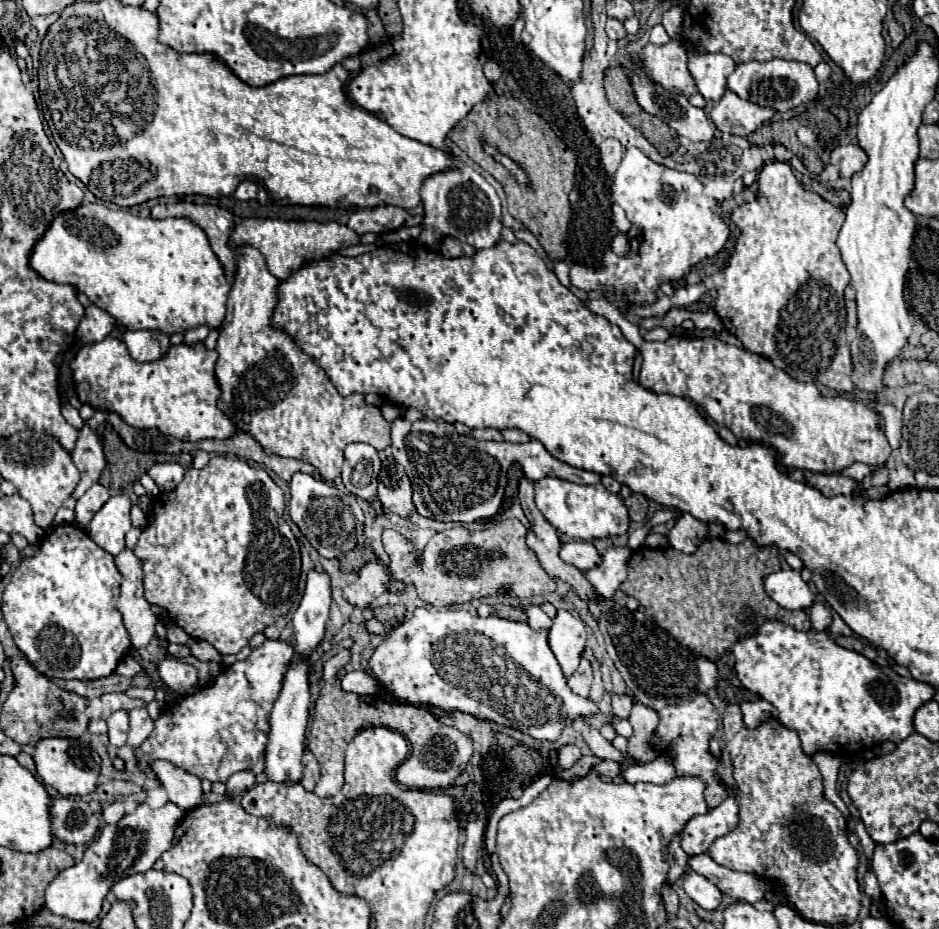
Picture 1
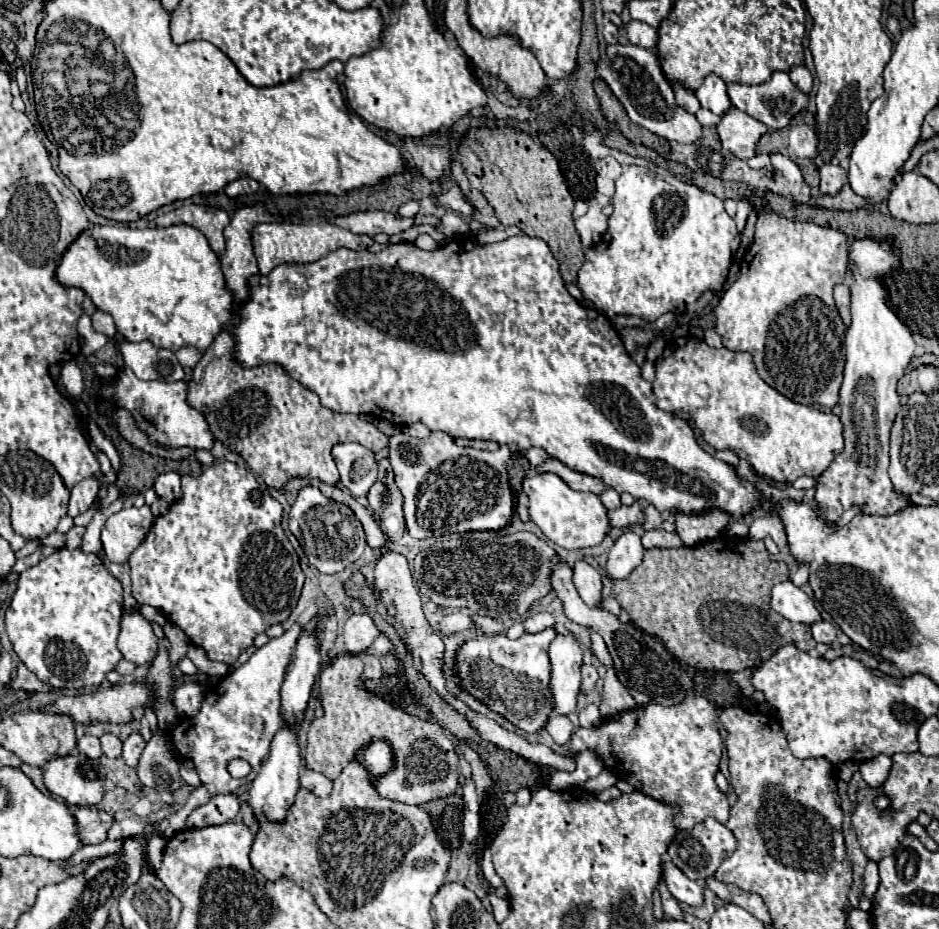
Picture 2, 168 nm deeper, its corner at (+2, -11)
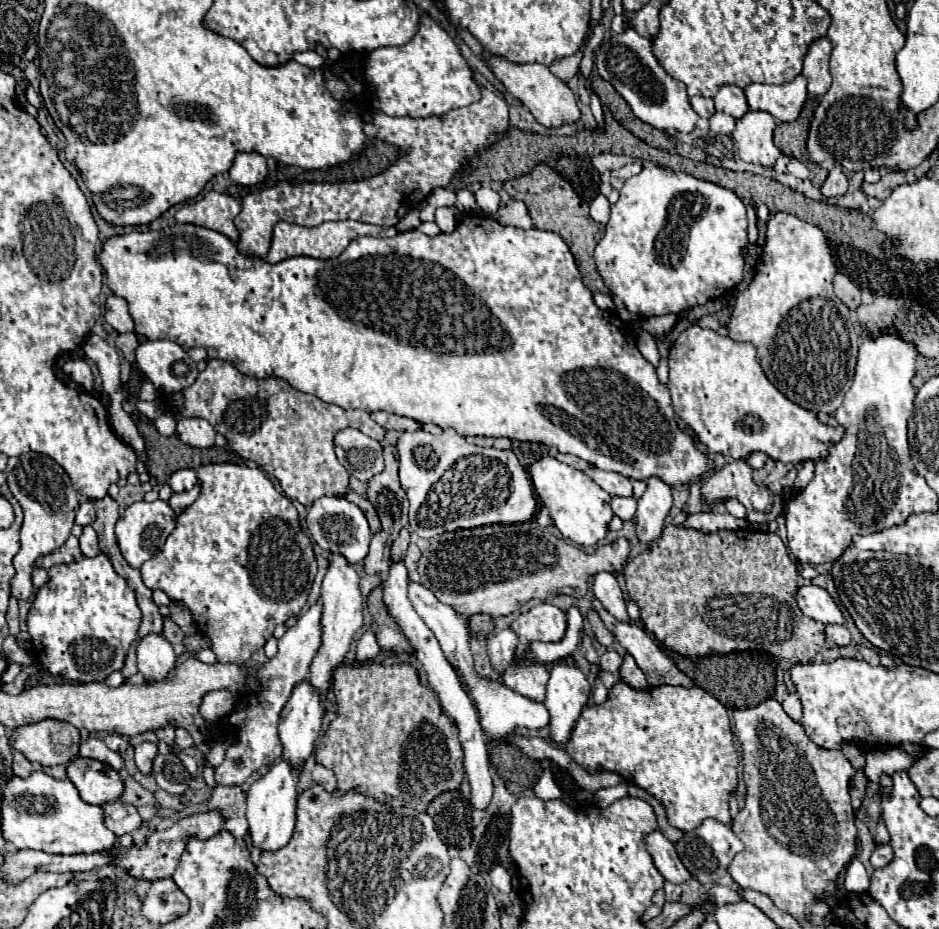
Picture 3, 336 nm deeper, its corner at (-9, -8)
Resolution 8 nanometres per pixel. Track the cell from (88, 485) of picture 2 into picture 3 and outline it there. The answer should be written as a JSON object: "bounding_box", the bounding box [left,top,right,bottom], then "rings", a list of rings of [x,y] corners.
{"bounding_box":[76,499,96,527],"rings":[[[84,499],[84,501],[80,503],[78,513],[76,513],[76,523],[78,523],[80,527],[86,527],[86,525],[90,525],[94,519],[96,519],[96,509],[94,509],[94,505],[90,503],[90,499]]]}

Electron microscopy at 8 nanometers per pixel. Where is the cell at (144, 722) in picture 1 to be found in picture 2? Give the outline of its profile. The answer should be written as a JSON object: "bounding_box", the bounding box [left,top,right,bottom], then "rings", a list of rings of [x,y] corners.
{"bounding_box":[123,732,147,768],"rings":[[[133,732],[133,734],[127,736],[127,740],[123,742],[123,758],[125,758],[127,766],[131,766],[131,768],[137,766],[139,756],[141,756],[145,744],[147,744],[147,742],[143,740],[143,736],[141,736],[139,732]]]}

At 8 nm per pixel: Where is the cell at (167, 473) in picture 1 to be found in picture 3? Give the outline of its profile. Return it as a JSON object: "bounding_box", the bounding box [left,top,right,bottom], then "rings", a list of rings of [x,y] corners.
{"bounding_box":[170,469,198,493],"rings":[[[182,469],[170,477],[170,487],[174,493],[182,493],[182,491],[190,491],[196,485],[196,481],[198,477],[194,469]]]}

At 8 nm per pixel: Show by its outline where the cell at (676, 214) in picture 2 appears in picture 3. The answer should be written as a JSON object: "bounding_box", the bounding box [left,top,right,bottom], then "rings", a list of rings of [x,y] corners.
{"bounding_box":[594,165,746,319],"rings":[[[646,165],[642,173],[630,177],[620,189],[620,199],[612,205],[606,231],[596,245],[594,259],[604,285],[624,303],[624,307],[644,319],[654,315],[680,315],[696,305],[734,289],[744,277],[746,207],[734,191],[700,181],[686,173],[674,173],[660,165]]]}

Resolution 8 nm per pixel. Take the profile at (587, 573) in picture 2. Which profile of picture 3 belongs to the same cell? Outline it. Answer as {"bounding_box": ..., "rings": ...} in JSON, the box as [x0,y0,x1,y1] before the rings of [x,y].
{"bounding_box":[592,573,630,623],"rings":[[[598,573],[594,577],[592,589],[594,589],[596,599],[602,601],[602,605],[606,607],[608,613],[612,613],[618,621],[630,623],[624,593],[622,593],[622,589],[620,589],[620,585],[618,585],[618,581],[616,581],[616,577],[612,573]]]}

